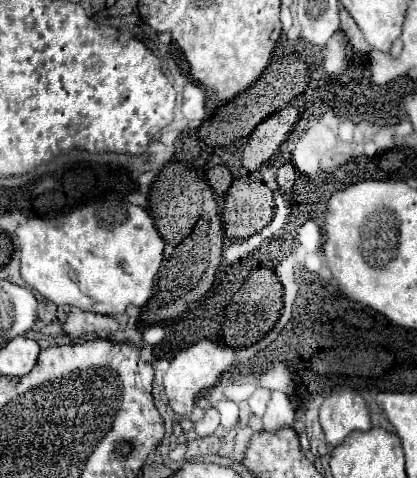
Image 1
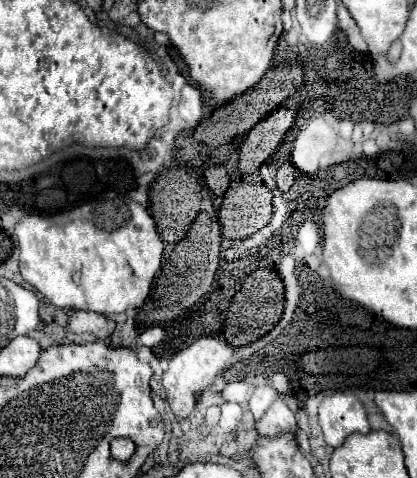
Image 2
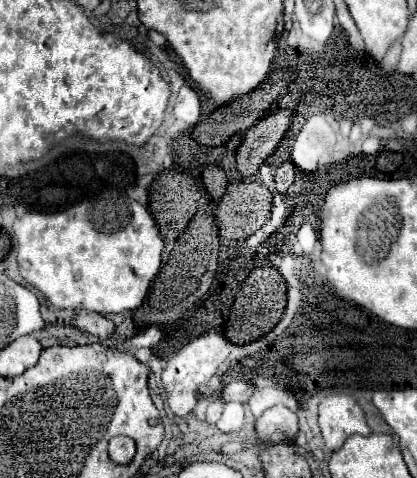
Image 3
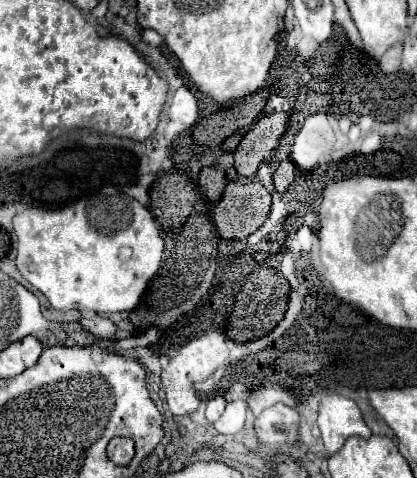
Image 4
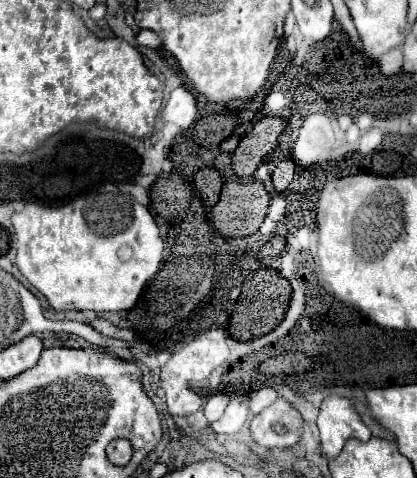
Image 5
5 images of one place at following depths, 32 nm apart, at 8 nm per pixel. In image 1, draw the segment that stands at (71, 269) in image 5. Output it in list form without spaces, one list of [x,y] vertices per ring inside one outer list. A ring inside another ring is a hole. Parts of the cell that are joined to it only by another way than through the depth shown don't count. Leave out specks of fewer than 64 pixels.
[[[109,192],[102,200],[76,208],[64,216],[42,220],[30,218],[18,226],[16,236],[22,244],[22,278],[46,300],[60,306],[76,306],[96,314],[122,314],[128,306],[144,306],[154,290],[154,276],[162,264],[164,242],[156,232],[148,212],[130,204],[119,193]]]

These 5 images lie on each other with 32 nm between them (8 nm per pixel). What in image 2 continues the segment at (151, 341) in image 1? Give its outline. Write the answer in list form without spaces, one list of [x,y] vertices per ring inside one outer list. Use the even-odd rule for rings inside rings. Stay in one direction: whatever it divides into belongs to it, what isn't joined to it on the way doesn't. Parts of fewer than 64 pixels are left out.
[[[158,325],[150,326],[139,336],[137,343],[134,347],[156,347],[164,339],[165,330]]]

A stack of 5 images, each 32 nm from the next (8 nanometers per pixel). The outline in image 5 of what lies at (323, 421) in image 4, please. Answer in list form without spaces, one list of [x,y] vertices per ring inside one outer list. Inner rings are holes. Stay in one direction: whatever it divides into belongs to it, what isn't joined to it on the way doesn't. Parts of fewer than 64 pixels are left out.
[[[326,396],[322,400],[318,428],[322,450],[328,458],[338,456],[348,438],[358,438],[366,442],[372,436],[366,424],[360,420],[354,404],[344,396]]]

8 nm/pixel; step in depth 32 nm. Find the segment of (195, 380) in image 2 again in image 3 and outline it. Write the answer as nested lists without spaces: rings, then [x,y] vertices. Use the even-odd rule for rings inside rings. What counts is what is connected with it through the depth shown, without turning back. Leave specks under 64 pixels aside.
[[[210,332],[208,336],[200,336],[196,338],[194,342],[190,342],[188,346],[180,348],[170,360],[168,360],[168,366],[166,370],[162,372],[162,384],[164,384],[164,390],[166,390],[166,398],[168,398],[168,404],[170,404],[170,410],[176,414],[176,416],[188,416],[192,414],[196,402],[198,402],[198,390],[200,386],[206,384],[206,378],[212,378],[220,366],[226,362],[226,340],[224,344],[216,346],[214,344],[214,332]]]

